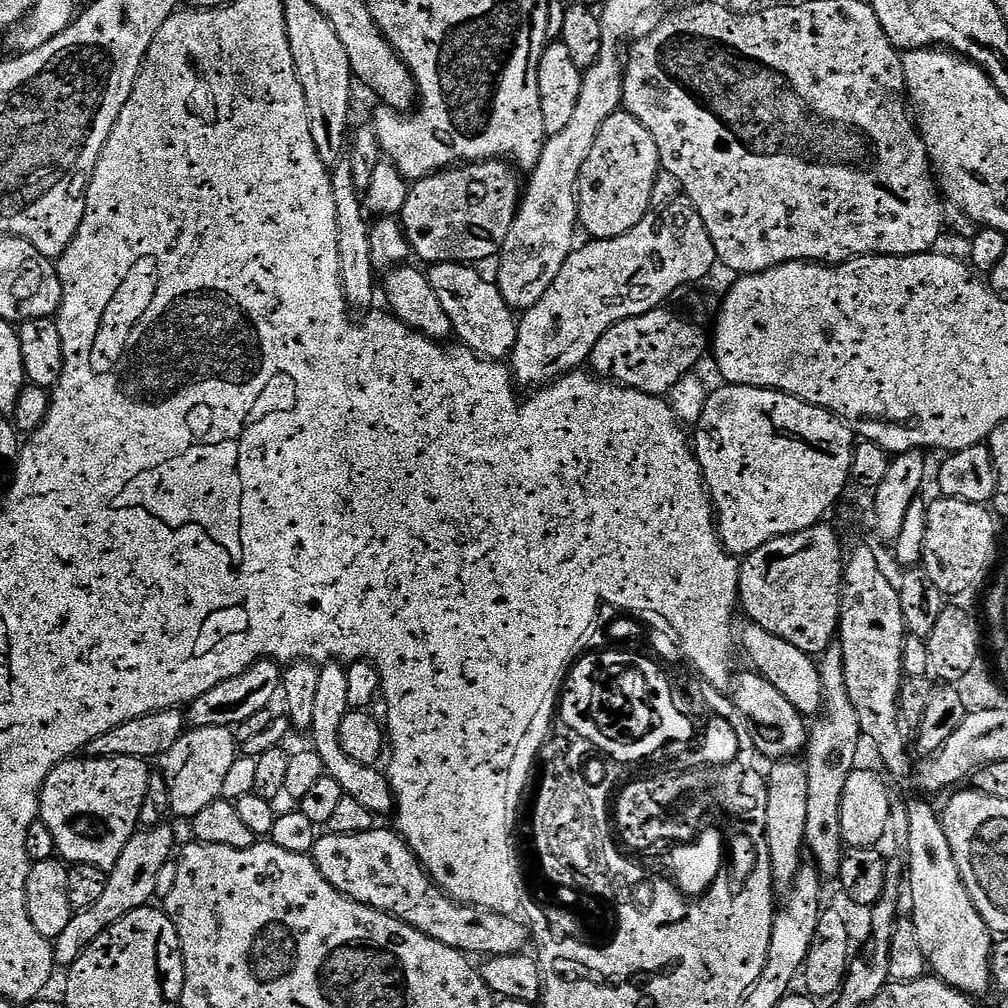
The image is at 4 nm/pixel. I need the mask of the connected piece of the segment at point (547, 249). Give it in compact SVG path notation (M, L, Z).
M616 82L608 92L607 86L600 84L596 88L596 96L600 100L609 96L599 116L578 114L570 118L570 126L566 126L562 134L545 139L542 158L531 169L532 181L529 184L527 181L520 209L516 212L506 242L501 248L498 258L500 268L494 275L494 283L502 298L515 311L525 312L545 296L550 286L554 286L554 280L562 270L563 263L568 260L568 255L574 251L576 232L578 233L580 171L604 120L614 112L621 111L624 85Z

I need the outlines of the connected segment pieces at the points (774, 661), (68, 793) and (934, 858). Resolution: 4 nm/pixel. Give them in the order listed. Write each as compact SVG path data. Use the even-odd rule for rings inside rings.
M748 622L745 628L738 632L738 640L744 643L748 656L752 659L751 667L764 676L782 694L786 694L793 706L800 711L801 716L812 718L824 707L823 684L820 681L820 669L817 661L807 652L798 650L798 646L790 646L786 638L778 638L767 632L762 626Z
M102 756L99 758L73 758L64 760L46 778L40 791L40 815L45 826L54 834L59 859L69 865L85 864L111 870L118 862L122 850L137 835L141 827L142 802L150 791L148 784L149 761L125 756Z
M912 798L907 803L909 836L906 843L906 886L914 898L910 921L917 932L918 946L921 947L927 967L932 967L939 979L966 996L980 998L987 988L993 987L993 933L978 914L962 882L958 862L954 862L954 850L950 850L937 809L932 809L924 800Z

